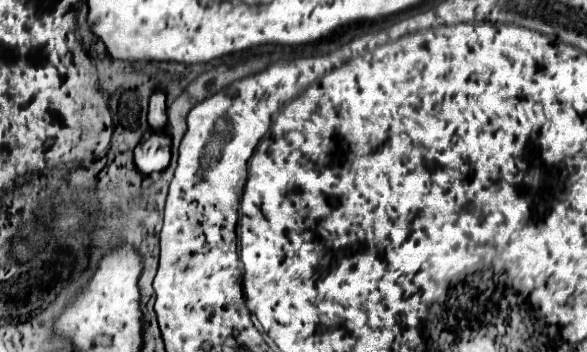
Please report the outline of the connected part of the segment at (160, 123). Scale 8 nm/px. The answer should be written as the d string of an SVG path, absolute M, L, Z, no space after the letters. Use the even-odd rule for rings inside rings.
M154 92L154 96L150 98L148 124L150 124L150 130L154 130L154 132L166 132L166 128L168 128L166 96L162 92Z

